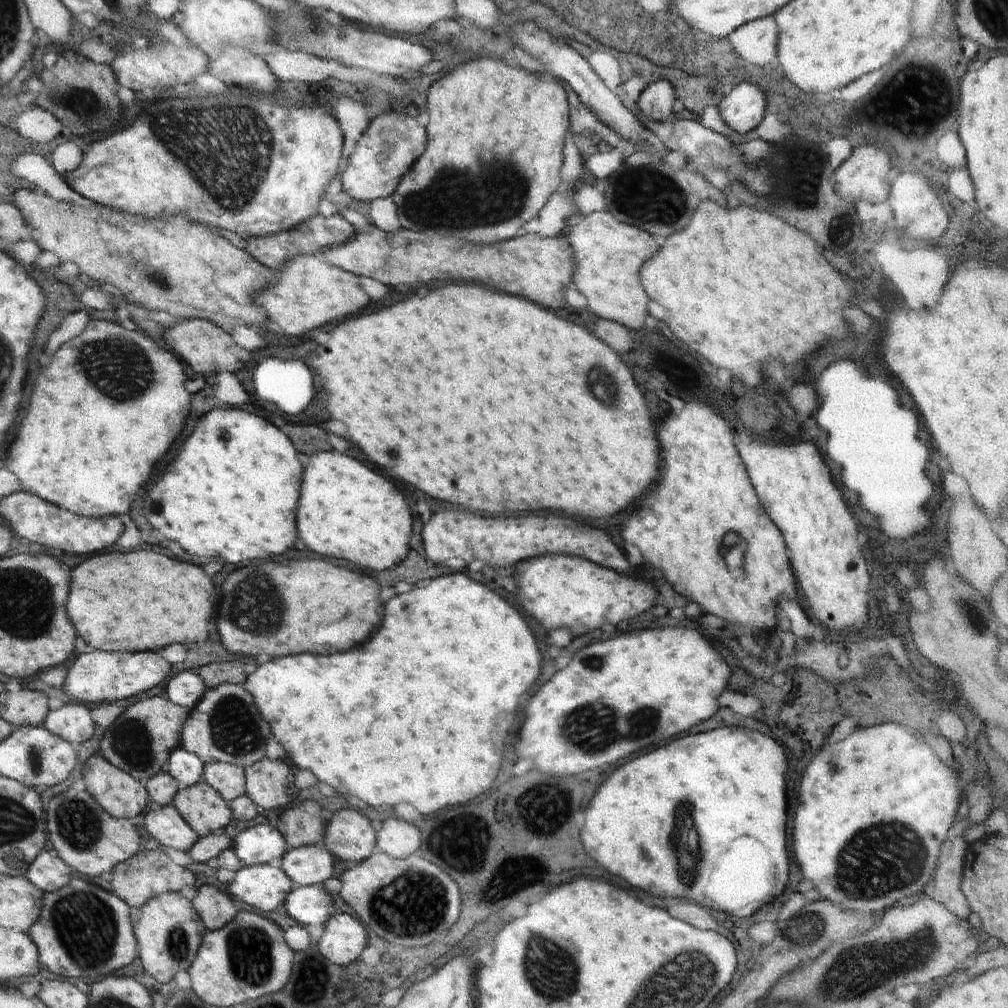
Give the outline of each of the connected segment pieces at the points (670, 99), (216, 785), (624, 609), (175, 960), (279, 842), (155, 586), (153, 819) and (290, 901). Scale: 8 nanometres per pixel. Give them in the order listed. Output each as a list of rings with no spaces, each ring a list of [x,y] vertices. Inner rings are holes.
[[[656,80],[650,86],[645,86],[640,93],[637,107],[646,118],[654,122],[672,120],[674,113],[672,106],[676,100],[672,84],[668,80]]]
[[[209,762],[204,765],[202,780],[212,786],[227,803],[246,795],[245,769],[240,766],[224,762]]]
[[[546,554],[518,562],[516,580],[522,592],[520,604],[530,616],[538,618],[546,630],[560,626],[572,628],[570,632],[574,636],[592,628],[600,628],[602,624],[618,624],[620,620],[634,618],[652,608],[658,600],[658,590],[648,580],[642,580],[634,574],[620,574],[588,560],[562,554]]]
[[[164,892],[151,898],[137,911],[136,938],[139,939],[140,960],[144,970],[160,984],[170,982],[176,973],[188,970],[206,934],[192,901],[179,892]]]
[[[257,824],[240,832],[232,848],[246,867],[276,863],[290,849],[280,831],[268,824]]]
[[[152,550],[94,553],[76,568],[72,618],[80,626],[82,639],[93,649],[160,650],[172,642],[204,642],[210,630],[214,598],[212,578],[196,564],[172,560]]]
[[[173,804],[148,811],[144,827],[152,838],[178,858],[188,852],[199,838]]]
[[[299,885],[288,894],[284,906],[288,916],[296,922],[304,926],[324,926],[335,902],[322,886]]]

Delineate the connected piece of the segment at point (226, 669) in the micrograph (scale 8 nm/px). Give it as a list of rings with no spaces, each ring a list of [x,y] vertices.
[[[230,660],[222,663],[208,663],[195,671],[207,689],[216,688],[225,682],[244,686],[248,676],[244,666],[246,664],[240,660]]]

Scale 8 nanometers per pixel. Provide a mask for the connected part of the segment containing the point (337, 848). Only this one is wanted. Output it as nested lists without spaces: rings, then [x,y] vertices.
[[[340,809],[327,821],[323,846],[337,860],[353,865],[376,850],[377,832],[365,815],[355,809]]]

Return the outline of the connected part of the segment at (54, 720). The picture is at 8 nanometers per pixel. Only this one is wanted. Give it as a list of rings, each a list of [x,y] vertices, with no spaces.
[[[68,703],[50,710],[44,728],[76,746],[92,738],[96,723],[92,720],[91,710],[86,706]]]

